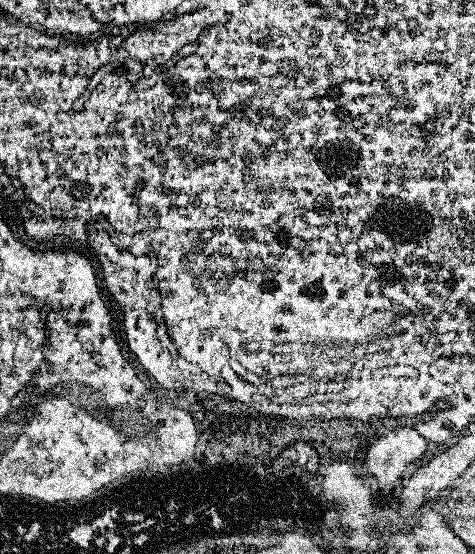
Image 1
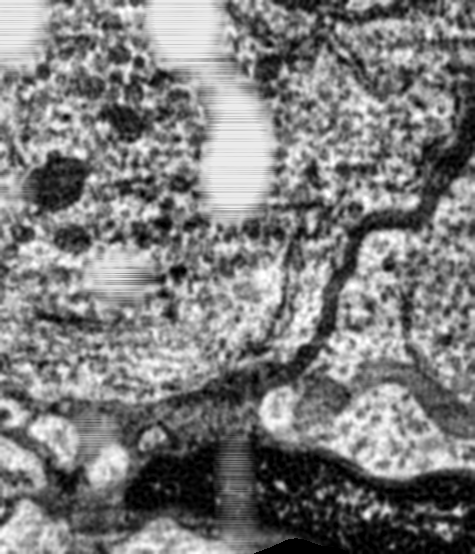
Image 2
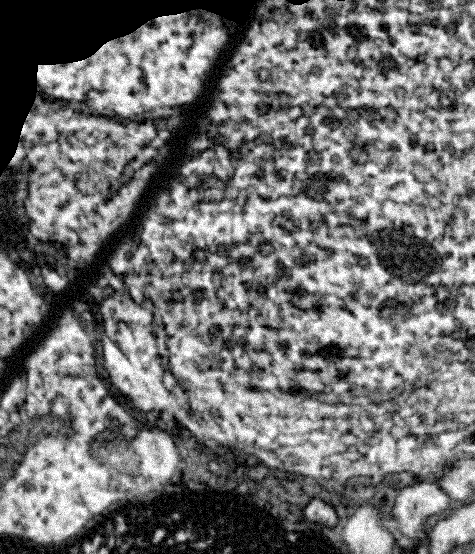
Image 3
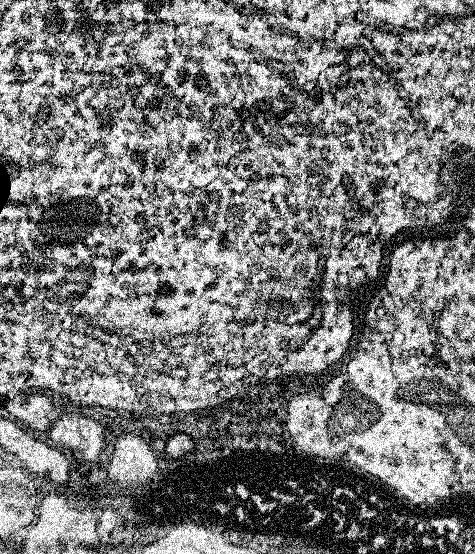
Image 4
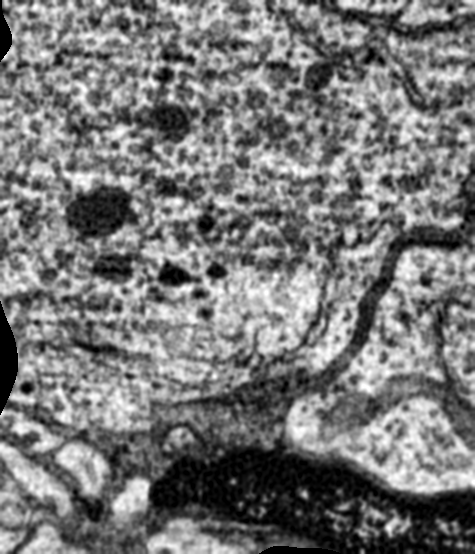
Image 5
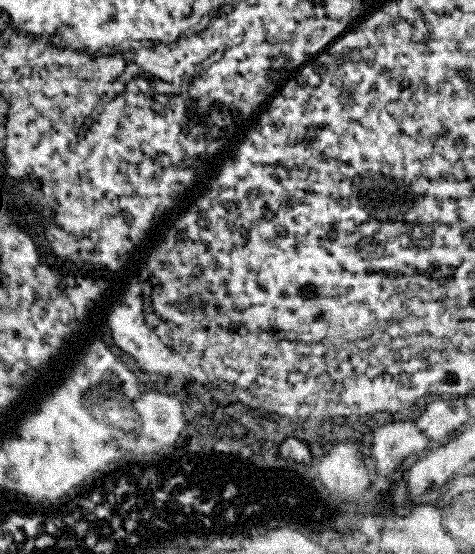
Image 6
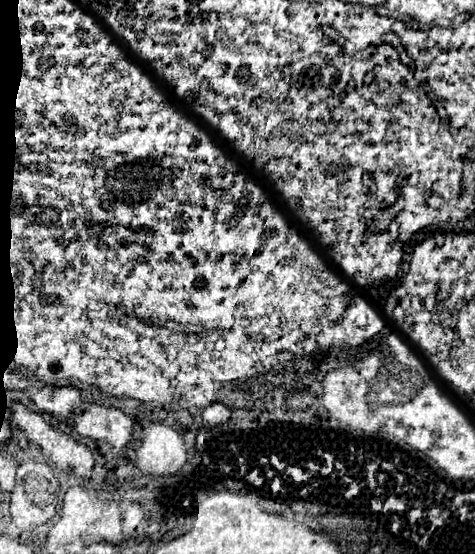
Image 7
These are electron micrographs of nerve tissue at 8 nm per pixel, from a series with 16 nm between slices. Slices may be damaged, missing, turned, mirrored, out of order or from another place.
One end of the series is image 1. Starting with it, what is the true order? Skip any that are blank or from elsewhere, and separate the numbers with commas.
1, 5, 2, 3, 6, 4, 7

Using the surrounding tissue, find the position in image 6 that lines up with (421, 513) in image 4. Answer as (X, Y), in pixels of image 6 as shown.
(48, 511)

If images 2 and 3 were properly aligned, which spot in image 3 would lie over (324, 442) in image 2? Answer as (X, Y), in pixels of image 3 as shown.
(115, 495)

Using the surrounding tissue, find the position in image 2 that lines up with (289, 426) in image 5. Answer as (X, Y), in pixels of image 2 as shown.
(261, 420)

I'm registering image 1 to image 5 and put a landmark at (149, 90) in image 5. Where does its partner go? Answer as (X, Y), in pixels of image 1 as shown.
(356, 95)

